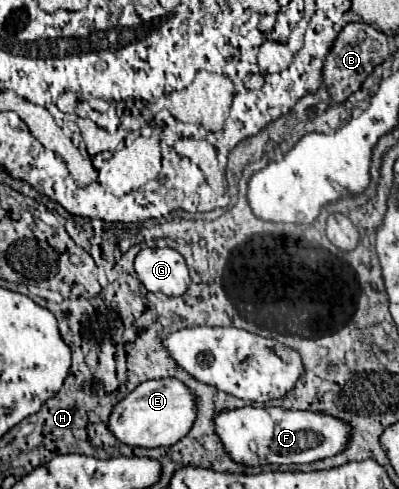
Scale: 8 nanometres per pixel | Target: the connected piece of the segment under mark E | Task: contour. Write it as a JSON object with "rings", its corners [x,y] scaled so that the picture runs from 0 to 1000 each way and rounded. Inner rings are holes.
{"rings":[[[441,773],[366,777],[316,814],[306,814],[276,843],[271,879],[321,912],[396,916],[431,912],[461,896],[486,867],[486,806]]]}

